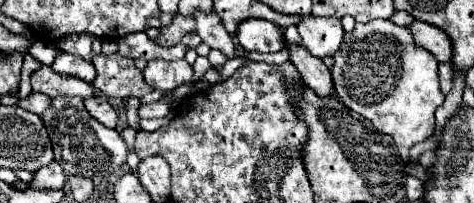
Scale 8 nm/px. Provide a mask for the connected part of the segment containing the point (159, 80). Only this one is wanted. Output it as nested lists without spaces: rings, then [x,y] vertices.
[[[152,59],[152,61],[148,61],[148,65],[142,73],[150,87],[164,89],[164,91],[172,91],[184,83],[190,83],[192,75],[194,75],[194,71],[192,71],[190,63],[186,63],[186,59],[182,59],[182,61]]]

